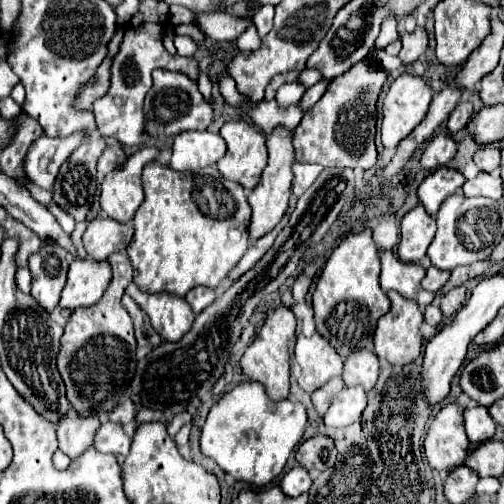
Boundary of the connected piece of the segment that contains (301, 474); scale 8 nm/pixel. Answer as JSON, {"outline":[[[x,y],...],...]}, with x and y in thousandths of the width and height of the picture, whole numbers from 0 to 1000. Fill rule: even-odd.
{"outline":[[[583,925],[575,937],[567,937],[556,952],[556,968],[567,984],[583,988],[583,984],[595,984],[603,976],[611,976],[619,952],[611,944],[611,937],[599,929],[599,925]]]}

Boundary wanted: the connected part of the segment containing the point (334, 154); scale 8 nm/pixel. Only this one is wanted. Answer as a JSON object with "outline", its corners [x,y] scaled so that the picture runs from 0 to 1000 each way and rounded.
{"outline":[[[726,119],[671,151],[587,254],[583,286],[591,321],[639,325],[647,333],[738,333],[746,325],[746,198],[762,163],[766,143],[746,143]]]}

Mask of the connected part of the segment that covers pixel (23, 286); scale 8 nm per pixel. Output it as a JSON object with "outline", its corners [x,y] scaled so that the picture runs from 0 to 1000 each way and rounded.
{"outline":[[[36,532],[32,563],[48,583],[60,583],[60,540],[56,540],[56,532]]]}

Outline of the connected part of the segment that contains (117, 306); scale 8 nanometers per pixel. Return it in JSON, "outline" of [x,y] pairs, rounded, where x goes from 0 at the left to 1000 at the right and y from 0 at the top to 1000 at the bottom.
{"outline":[[[242,500],[214,508],[210,520],[222,528],[222,556],[206,587],[194,595],[194,603],[143,619],[115,702],[115,734],[127,750],[139,802],[151,810],[151,817],[198,817],[198,829],[210,829],[210,821],[230,806],[234,790],[250,778],[270,730],[262,631],[238,599],[250,567],[262,560],[262,524]]]}

